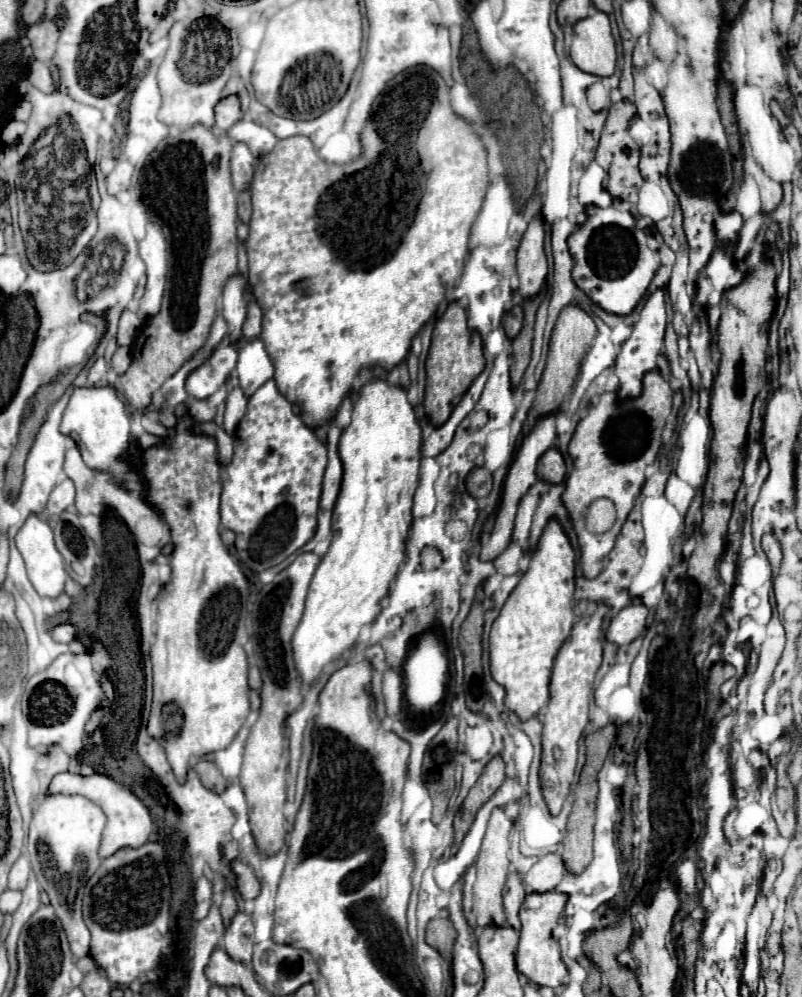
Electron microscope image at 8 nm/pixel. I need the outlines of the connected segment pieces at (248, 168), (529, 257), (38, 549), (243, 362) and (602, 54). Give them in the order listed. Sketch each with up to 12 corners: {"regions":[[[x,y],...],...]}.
{"regions":[[[235,143],[231,175],[235,191],[249,187],[255,157],[243,143]],[[529,223],[517,249],[519,293],[539,295],[547,259],[545,227]],[[29,515],[15,537],[29,581],[59,597],[67,573],[51,525]],[[259,339],[241,347],[235,371],[253,395],[273,379],[273,365]],[[593,9],[573,25],[569,57],[611,77],[617,51],[609,17]]]}

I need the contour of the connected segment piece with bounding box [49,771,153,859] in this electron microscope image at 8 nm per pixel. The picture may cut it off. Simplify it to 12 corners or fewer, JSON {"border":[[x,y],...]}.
{"border":[[65,771],[51,793],[83,795],[107,817],[99,855],[141,847],[153,829],[131,789]]}

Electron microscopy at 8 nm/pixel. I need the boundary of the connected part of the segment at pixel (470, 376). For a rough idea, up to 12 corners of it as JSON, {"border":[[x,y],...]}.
{"border":[[449,303],[433,329],[425,411],[449,419],[483,371],[483,341]]}

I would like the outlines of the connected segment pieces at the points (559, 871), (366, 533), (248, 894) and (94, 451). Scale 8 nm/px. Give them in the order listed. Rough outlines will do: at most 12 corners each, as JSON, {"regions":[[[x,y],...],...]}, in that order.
{"regions":[[[559,855],[541,857],[523,885],[527,893],[553,891],[565,875]],[[359,389],[331,547],[293,633],[305,683],[355,645],[405,559],[421,427]],[[235,859],[231,867],[237,877],[239,895],[255,899],[261,881],[255,871]],[[113,387],[75,389],[61,433],[91,469],[133,471]]]}

